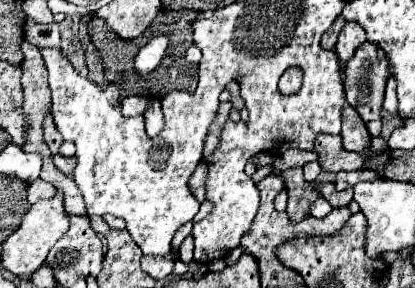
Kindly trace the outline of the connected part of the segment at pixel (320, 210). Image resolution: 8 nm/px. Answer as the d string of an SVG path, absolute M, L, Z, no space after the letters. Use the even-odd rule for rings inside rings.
M319 198L319 200L311 206L311 216L315 216L315 218L325 218L331 210L333 210L331 204L329 204L325 198Z

